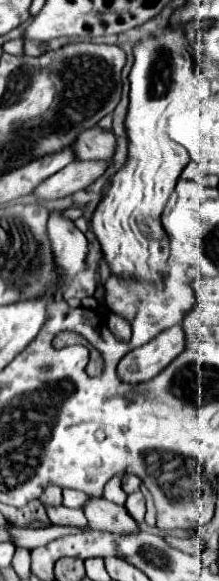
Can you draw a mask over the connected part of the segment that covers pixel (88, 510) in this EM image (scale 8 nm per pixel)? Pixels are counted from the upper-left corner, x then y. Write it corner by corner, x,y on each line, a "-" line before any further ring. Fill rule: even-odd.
89,498
83,504
83,512
89,520
89,526
95,530
109,530
109,532
137,532
137,522
129,516
125,506
109,502
105,498

